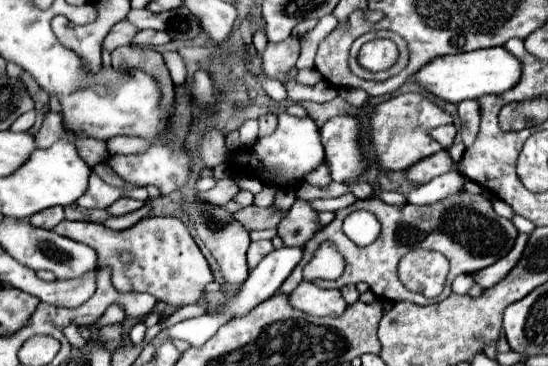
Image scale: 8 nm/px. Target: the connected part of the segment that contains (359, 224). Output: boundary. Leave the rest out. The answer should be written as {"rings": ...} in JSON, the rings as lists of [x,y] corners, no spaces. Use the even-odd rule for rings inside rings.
{"rings":[[[354,211],[346,217],[342,228],[356,245],[370,245],[380,233],[380,223],[368,211]]]}

